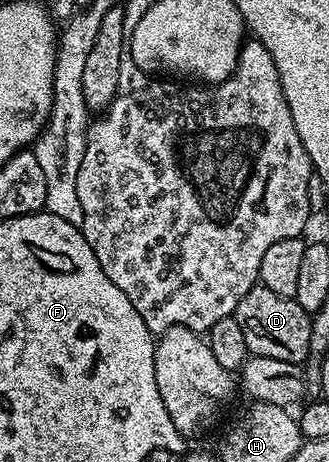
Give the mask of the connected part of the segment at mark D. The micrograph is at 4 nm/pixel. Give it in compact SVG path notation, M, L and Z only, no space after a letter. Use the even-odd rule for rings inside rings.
M257 285L246 293L246 297L242 297L242 301L238 301L234 317L238 325L242 325L242 334L252 355L298 364L303 364L304 358L309 358L312 315L298 305L296 298L278 297L278 293Z

